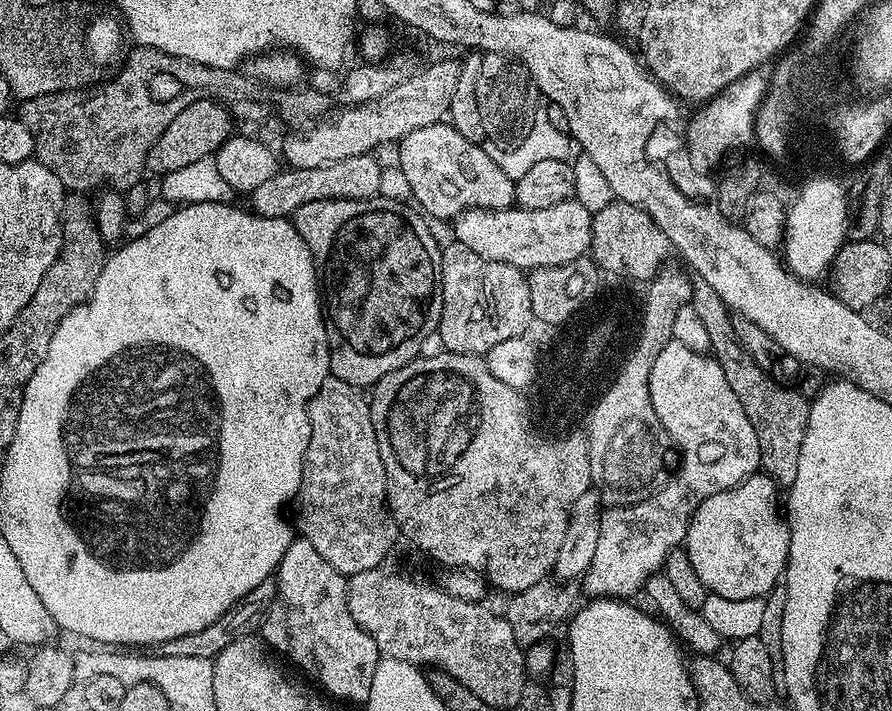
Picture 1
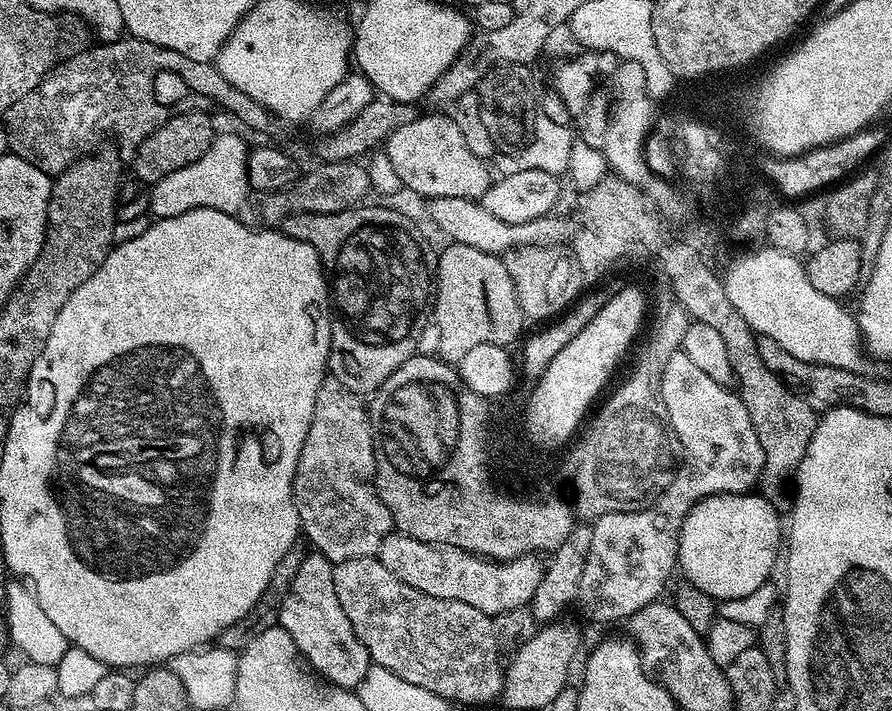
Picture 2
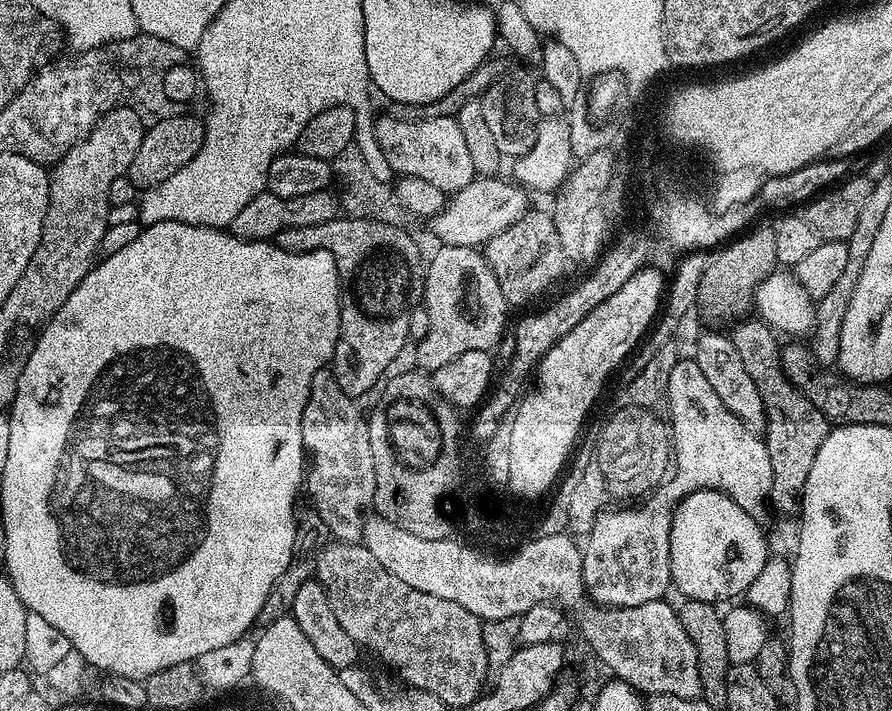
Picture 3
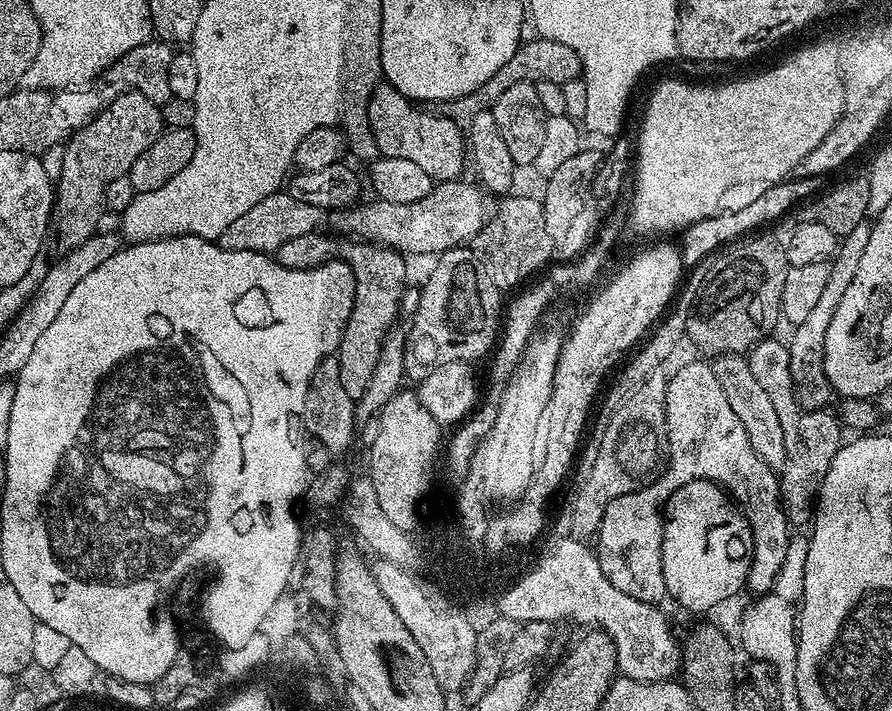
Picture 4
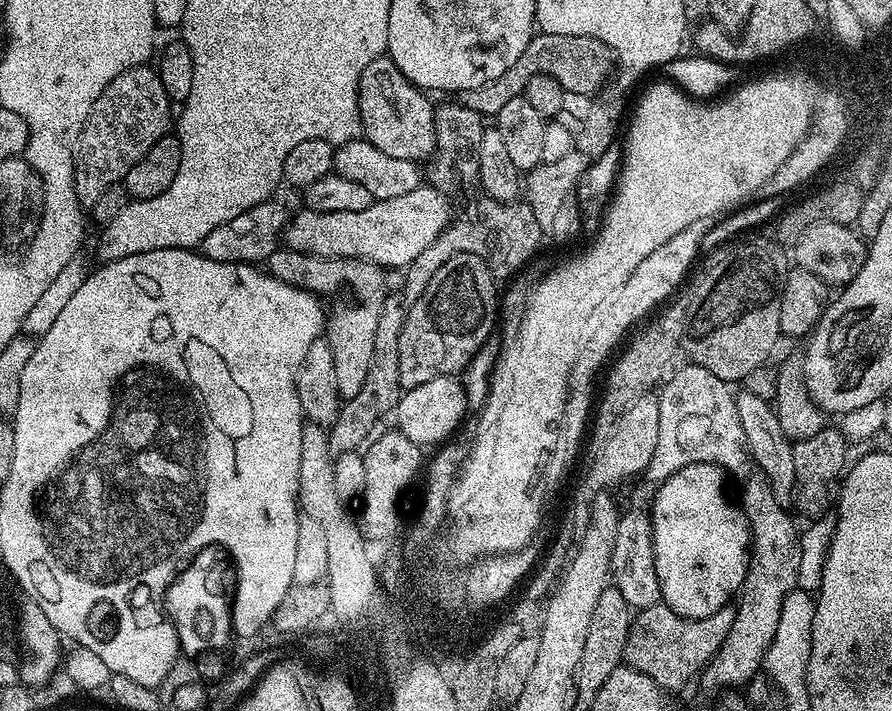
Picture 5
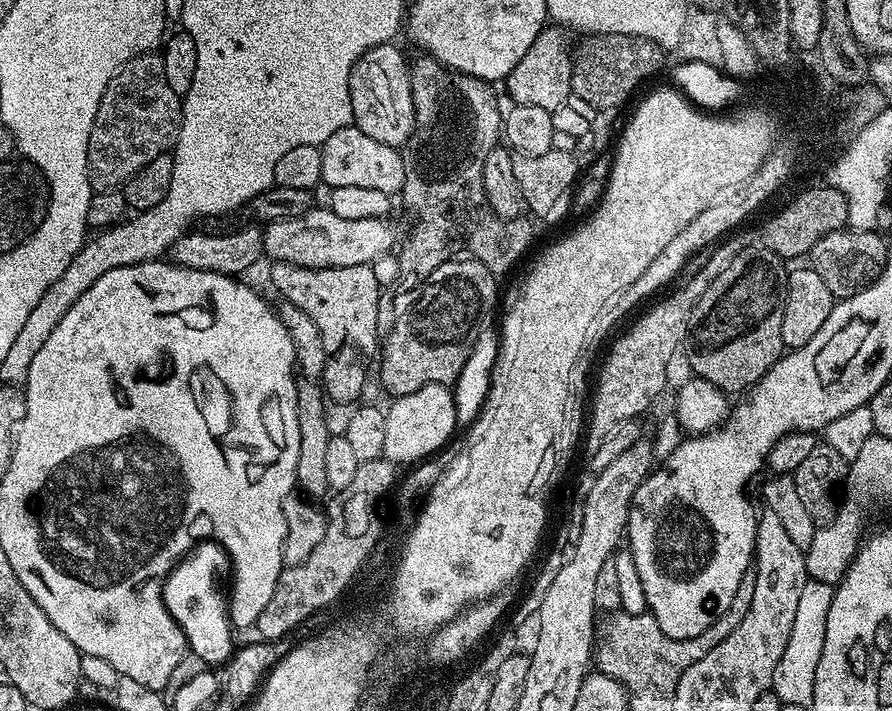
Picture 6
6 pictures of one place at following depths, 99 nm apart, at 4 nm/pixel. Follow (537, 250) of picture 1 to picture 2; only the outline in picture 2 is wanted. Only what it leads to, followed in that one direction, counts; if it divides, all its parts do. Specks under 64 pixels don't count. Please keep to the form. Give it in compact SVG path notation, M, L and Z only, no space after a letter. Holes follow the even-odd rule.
M434 198L427 201L428 216L432 224L442 235L454 244L474 246L483 252L503 254L512 248L523 244L547 242L557 246L564 246L570 240L570 224L557 214L549 214L542 218L534 218L534 222L518 222L507 224L502 218L494 218L481 203L466 198Z

